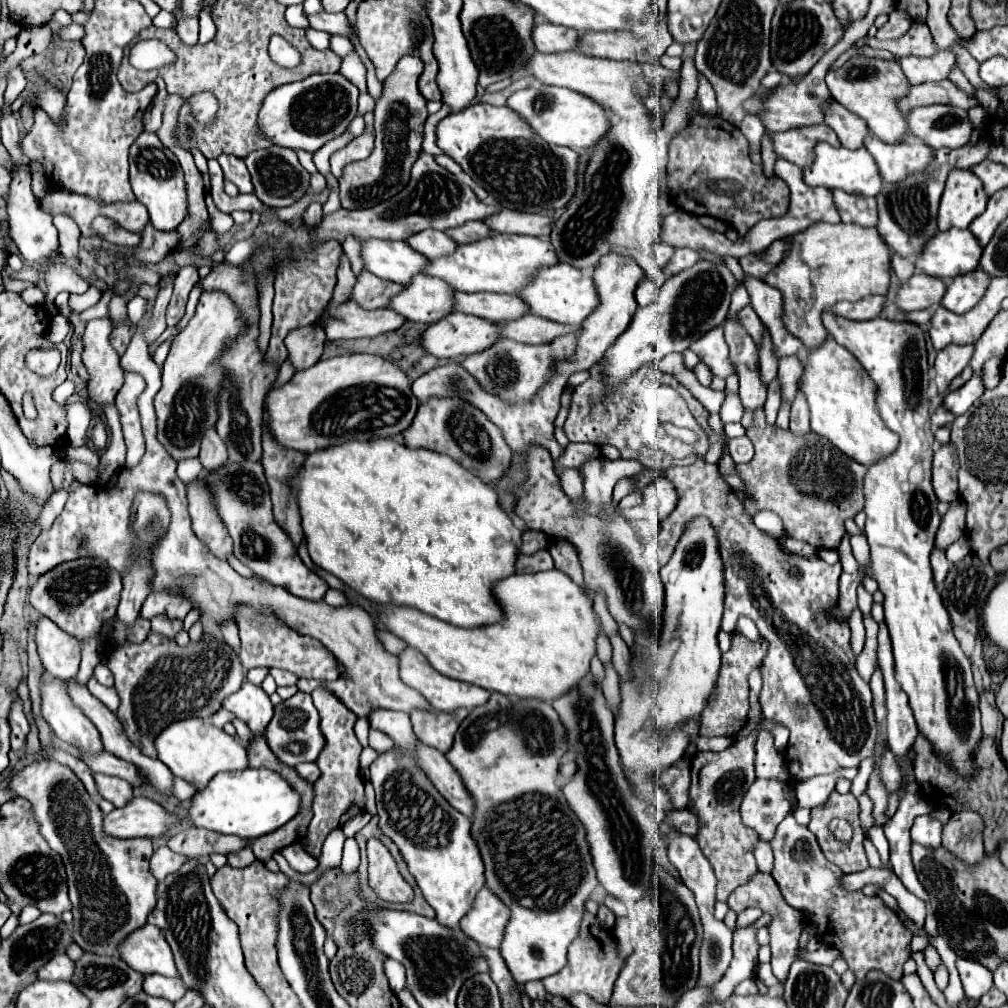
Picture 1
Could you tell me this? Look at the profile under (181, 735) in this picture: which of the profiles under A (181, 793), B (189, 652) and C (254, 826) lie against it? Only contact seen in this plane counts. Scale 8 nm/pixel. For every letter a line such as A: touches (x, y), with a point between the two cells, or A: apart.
A: touches (187, 781)
B: touches (170, 725)
C: touches (218, 773)

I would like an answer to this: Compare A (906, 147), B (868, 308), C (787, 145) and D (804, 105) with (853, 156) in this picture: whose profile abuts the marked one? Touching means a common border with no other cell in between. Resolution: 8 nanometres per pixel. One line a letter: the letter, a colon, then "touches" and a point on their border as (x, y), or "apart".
A: touches (875, 163)
B: apart
C: touches (815, 152)
D: apart

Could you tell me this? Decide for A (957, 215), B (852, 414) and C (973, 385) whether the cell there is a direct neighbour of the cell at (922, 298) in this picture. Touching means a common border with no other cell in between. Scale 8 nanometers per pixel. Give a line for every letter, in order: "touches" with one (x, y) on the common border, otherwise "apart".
A: apart
B: apart
C: apart

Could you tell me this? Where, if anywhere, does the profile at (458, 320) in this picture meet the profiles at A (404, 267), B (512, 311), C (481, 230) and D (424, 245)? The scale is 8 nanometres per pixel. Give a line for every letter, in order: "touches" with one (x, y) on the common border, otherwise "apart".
A: apart
B: touches (476, 316)
C: apart
D: apart

